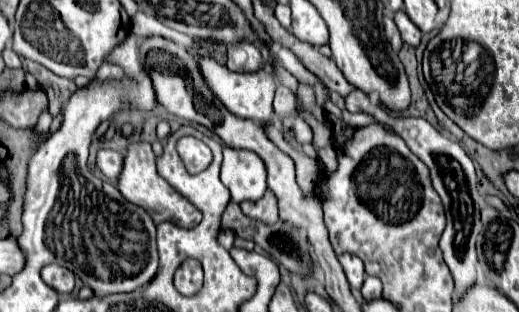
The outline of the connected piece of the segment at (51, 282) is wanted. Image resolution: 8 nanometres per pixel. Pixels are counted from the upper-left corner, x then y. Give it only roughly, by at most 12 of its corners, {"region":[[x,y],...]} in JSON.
{"region":[[46,265],[42,281],[60,295],[74,289],[74,273]]}

